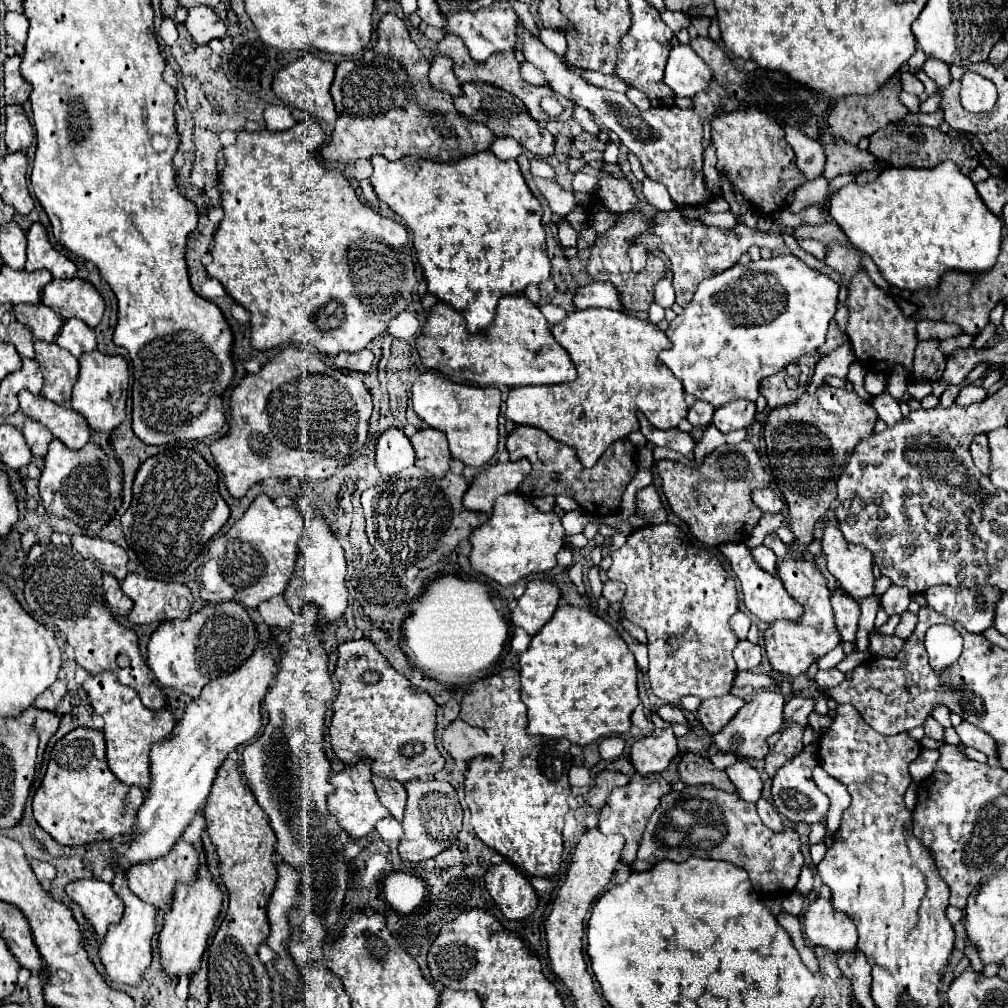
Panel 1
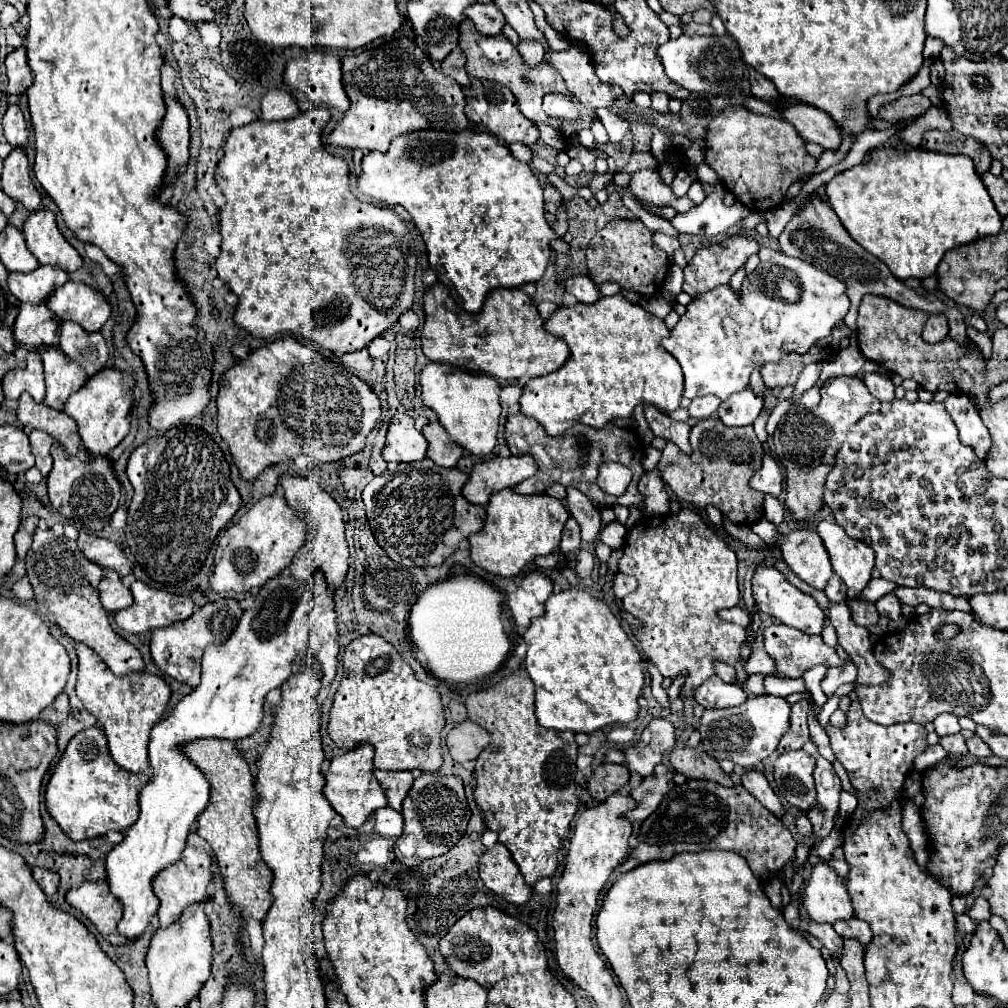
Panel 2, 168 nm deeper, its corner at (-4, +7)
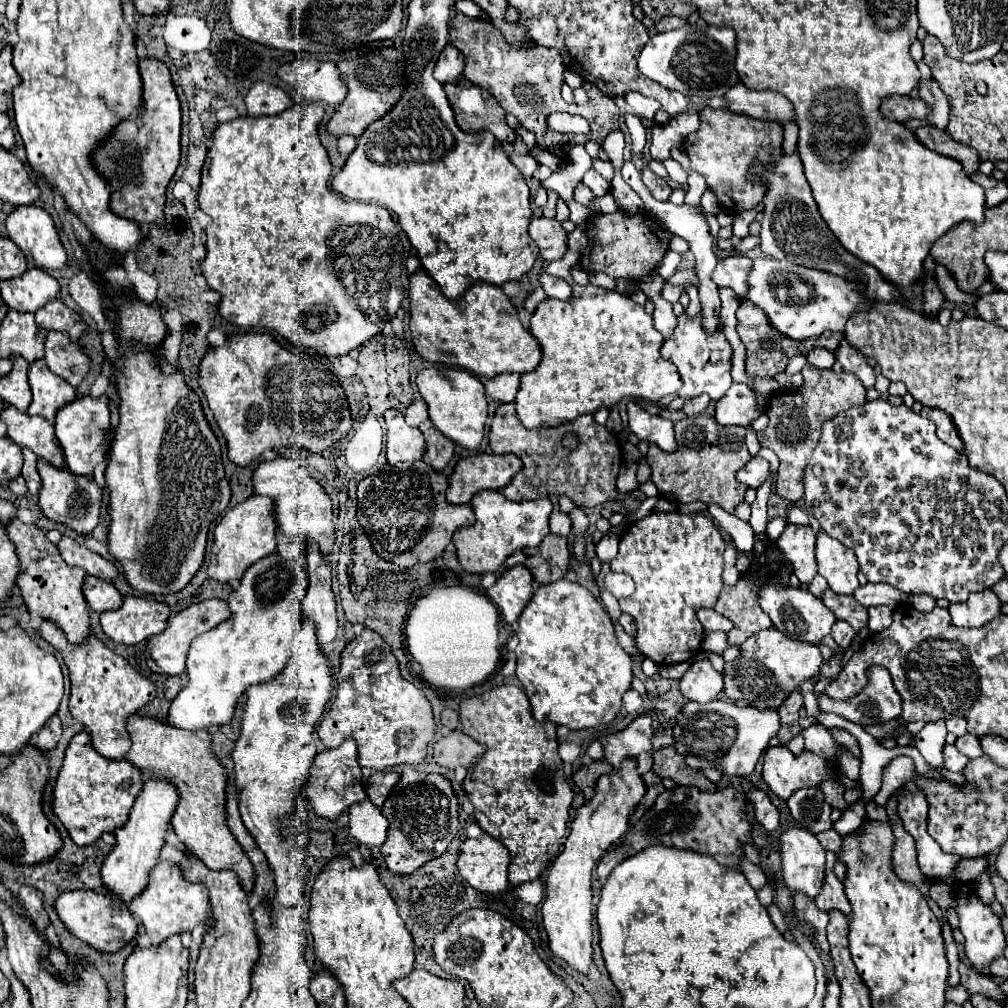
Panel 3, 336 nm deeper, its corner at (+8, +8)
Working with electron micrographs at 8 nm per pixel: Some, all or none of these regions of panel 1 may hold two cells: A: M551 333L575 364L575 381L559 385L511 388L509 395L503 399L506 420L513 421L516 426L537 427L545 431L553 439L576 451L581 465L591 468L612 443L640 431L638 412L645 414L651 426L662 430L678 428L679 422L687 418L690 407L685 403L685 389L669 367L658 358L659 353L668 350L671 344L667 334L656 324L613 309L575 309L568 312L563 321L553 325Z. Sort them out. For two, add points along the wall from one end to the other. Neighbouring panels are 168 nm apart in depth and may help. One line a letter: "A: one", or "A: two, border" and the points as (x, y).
A: one

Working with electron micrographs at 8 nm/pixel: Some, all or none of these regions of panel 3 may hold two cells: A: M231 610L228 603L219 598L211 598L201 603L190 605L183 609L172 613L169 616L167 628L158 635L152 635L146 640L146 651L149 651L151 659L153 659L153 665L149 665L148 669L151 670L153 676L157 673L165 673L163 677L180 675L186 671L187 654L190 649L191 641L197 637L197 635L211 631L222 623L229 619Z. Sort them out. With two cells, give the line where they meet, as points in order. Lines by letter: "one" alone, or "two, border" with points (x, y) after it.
A: one

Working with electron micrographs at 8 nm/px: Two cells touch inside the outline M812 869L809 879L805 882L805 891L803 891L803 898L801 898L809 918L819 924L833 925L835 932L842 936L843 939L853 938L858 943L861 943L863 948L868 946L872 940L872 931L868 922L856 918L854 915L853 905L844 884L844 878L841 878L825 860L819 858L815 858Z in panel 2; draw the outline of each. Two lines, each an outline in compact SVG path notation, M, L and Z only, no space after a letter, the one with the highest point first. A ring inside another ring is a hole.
M815 858L812 869L801 898L809 918L830 925L853 918L853 905L844 878L819 858Z
M853 915L853 918L849 918L849 921L836 921L833 925L833 929L839 936L844 938L853 938L863 945L863 948L869 945L872 940L872 931L868 922L860 920Z

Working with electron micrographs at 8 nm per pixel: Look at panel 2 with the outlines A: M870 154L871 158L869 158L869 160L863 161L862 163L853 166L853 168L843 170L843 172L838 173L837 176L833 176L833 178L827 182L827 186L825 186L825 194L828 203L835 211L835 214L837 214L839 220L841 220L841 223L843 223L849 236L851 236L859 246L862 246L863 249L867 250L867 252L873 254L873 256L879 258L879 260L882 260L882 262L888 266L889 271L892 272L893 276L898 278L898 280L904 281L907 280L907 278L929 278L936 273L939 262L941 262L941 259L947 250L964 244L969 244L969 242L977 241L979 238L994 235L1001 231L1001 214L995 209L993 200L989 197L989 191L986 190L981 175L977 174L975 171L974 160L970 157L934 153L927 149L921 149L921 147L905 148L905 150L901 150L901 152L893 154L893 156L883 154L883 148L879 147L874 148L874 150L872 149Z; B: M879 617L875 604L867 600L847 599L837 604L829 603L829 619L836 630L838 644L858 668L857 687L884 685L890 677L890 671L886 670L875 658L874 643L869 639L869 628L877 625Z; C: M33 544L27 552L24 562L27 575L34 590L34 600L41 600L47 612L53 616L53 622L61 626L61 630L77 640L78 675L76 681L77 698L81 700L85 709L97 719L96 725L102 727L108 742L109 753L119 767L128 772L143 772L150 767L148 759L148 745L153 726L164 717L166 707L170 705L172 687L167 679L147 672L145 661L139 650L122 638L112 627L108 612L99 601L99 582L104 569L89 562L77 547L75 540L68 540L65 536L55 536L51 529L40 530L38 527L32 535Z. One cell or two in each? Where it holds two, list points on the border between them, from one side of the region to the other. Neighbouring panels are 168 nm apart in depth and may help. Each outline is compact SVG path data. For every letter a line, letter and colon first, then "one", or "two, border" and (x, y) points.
A: one
B: two, border (846, 601), (850, 617), (856, 623), (868, 629)
C: two, border (79, 642), (85, 643), (116, 674), (125, 675), (130, 671), (145, 669)

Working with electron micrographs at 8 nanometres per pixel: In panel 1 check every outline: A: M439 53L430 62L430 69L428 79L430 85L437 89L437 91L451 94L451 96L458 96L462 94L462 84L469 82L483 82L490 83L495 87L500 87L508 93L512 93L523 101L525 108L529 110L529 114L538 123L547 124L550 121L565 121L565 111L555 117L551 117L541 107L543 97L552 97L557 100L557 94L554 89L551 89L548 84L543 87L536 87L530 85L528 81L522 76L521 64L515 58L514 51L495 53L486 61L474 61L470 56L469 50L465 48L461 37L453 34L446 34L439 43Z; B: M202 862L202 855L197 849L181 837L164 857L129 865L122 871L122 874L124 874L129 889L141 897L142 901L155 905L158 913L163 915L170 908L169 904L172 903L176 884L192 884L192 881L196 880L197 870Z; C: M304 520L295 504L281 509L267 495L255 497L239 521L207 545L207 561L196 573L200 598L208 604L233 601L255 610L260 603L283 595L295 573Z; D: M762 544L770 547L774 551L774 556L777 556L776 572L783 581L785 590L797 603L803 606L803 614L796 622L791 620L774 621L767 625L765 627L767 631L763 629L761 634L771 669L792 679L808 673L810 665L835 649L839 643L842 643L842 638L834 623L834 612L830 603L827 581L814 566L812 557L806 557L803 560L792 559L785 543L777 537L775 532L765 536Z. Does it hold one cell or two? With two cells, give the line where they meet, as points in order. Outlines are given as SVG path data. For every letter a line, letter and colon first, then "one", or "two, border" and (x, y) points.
A: two, border (441, 55), (447, 56), (452, 61), (453, 74), (461, 84)
B: one
C: one
D: one

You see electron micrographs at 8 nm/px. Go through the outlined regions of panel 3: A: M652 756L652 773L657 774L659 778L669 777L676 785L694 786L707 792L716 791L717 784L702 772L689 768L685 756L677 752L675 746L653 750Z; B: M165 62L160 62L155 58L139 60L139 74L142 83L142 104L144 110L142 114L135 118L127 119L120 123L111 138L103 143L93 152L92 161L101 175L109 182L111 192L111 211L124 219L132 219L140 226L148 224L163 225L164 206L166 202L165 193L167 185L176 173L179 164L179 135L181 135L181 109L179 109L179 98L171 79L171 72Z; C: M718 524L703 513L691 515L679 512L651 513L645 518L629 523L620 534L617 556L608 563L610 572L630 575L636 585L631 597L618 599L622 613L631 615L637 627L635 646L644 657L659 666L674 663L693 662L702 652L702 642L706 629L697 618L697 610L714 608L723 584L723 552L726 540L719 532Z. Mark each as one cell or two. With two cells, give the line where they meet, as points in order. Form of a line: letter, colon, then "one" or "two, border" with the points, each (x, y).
A: one
B: one
C: one

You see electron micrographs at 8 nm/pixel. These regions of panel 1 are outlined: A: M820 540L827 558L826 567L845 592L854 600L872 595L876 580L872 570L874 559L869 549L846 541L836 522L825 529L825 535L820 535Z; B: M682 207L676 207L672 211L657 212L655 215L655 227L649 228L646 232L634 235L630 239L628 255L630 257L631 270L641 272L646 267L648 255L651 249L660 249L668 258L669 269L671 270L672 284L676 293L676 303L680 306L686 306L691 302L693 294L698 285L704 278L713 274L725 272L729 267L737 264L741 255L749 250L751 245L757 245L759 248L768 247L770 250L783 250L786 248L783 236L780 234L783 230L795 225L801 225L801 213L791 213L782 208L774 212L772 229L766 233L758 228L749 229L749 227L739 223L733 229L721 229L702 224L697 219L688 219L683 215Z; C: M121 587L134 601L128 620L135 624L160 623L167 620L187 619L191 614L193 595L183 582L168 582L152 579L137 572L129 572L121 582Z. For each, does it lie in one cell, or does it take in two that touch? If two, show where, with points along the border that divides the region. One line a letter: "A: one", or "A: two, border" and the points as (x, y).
A: one
B: one
C: one

